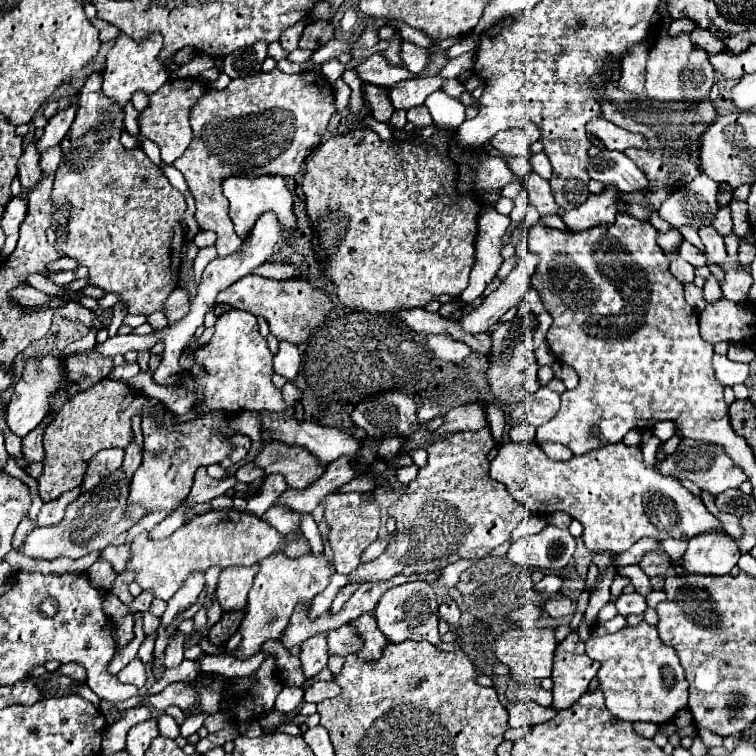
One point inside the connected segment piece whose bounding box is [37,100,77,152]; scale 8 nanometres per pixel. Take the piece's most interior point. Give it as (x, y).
(57, 127)

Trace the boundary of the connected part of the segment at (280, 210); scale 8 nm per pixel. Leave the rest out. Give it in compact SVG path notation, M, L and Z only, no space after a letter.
M265 174L265 176L229 176L221 182L221 190L225 194L225 198L229 200L229 218L235 226L235 232L245 238L251 232L251 226L255 224L255 218L259 218L259 214L271 210L277 214L279 224L283 226L285 232L295 230L295 214L293 214L293 194L287 190L283 176L273 176L273 174Z

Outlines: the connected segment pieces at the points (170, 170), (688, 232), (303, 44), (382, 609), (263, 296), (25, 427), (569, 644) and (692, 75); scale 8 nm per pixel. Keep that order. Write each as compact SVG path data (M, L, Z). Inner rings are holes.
M162 162L160 168L172 186L174 186L182 194L189 192L189 188L183 175L173 165L167 165Z
M684 226L680 229L677 229L681 233L684 240L691 242L695 245L701 252L705 253L704 245L701 242L698 231L692 228L691 226Z
M311 22L307 24L301 40L299 40L299 48L307 48L307 50L319 50L325 42L329 42L335 36L335 26L331 22Z
M407 582L407 584L401 584L397 588L391 588L383 594L383 598L377 604L375 618L377 618L379 630L393 644L399 644L399 642L405 642L405 640L415 640L415 642L427 640L431 644L437 644L439 642L437 608L439 608L439 604L437 604L435 594L433 594L429 584L425 584L425 582Z
M249 274L247 278L239 278L239 282L233 282L227 290L221 290L217 294L219 304L231 304L233 308L247 310L255 316L263 316L269 326L271 334L277 340L287 340L293 344L299 344L307 340L311 334L311 328L319 326L323 318L333 310L333 304L329 296L323 290L313 288L309 282L293 278L293 280L269 280L261 276Z
M53 354L43 356L43 358L31 358L25 362L23 376L15 382L13 396L7 406L7 426L15 436L25 438L33 428L41 424L47 410L51 408L51 398L53 398L51 394L57 394L55 390L61 386L63 374L65 374L65 364L59 356L53 356Z
M571 632L555 650L553 664L553 704L555 712L567 710L595 678L599 662L591 660L585 654L585 644L579 640L577 632Z
M669 32L661 34L653 44L647 58L647 76L645 76L645 92L657 100L687 100L697 102L707 96L715 82L713 66L709 64L709 54L691 42L691 36L681 32L671 36Z

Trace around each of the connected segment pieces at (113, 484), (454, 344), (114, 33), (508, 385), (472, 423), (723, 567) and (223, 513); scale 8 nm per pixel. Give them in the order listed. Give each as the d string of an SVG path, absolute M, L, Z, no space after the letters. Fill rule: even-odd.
M119 468L115 470L115 474L101 478L101 482L91 492L81 494L75 502L71 502L59 524L49 528L35 528L21 544L19 552L31 558L45 558L45 560L55 560L59 556L77 560L93 550L107 548L115 536L127 532L133 524L145 518L145 510L139 506L127 512L127 504L129 504L127 496L129 496L129 480Z
M449 334L427 336L427 344L437 354L437 358L443 358L453 364L461 364L471 354L471 348L467 344L453 340Z
M91 18L89 22L99 30L101 42L113 42L119 36L119 32L121 32L117 26L113 26L113 24L109 24L109 22L101 20L101 18Z
M529 286L529 290L525 292L525 296L521 298L521 302L517 304L517 314L511 322L503 322L499 324L493 332L493 356L491 356L491 366L485 372L487 382L491 386L491 394L495 396L497 402L501 404L515 404L521 402L527 394L533 394L539 390L539 380L537 380L537 362L533 358L533 350L545 342L545 334L551 326L551 316L545 310L537 290L533 286Z
M467 402L451 408L445 414L445 424L437 430L437 434L453 434L459 430L481 430L487 426L485 408L479 402Z
M709 530L689 540L681 570L691 574L723 576L733 570L741 552L725 530Z
M211 510L207 514L195 516L165 540L155 542L149 540L147 532L139 534L131 542L131 562L127 564L127 570L137 572L135 582L143 590L153 590L157 598L167 602L183 586L185 578L197 570L207 570L215 564L221 568L251 566L279 550L285 550L291 558L297 558L299 554L309 552L309 544L301 534L295 542L285 542L285 538L281 538L273 526L253 514L237 510Z

